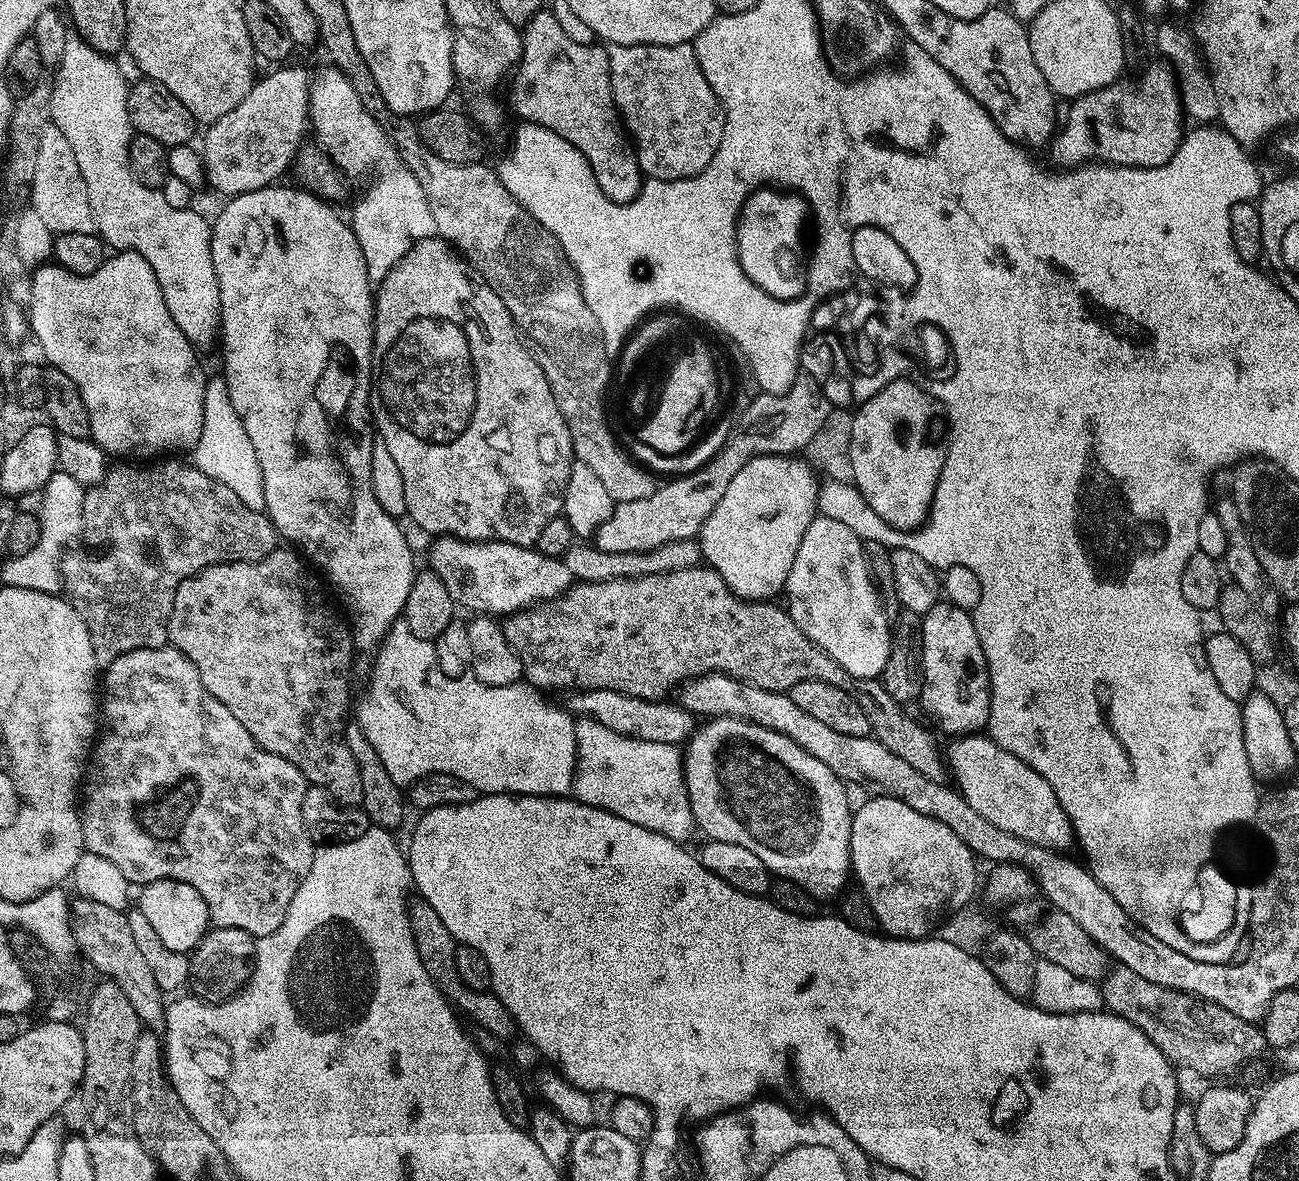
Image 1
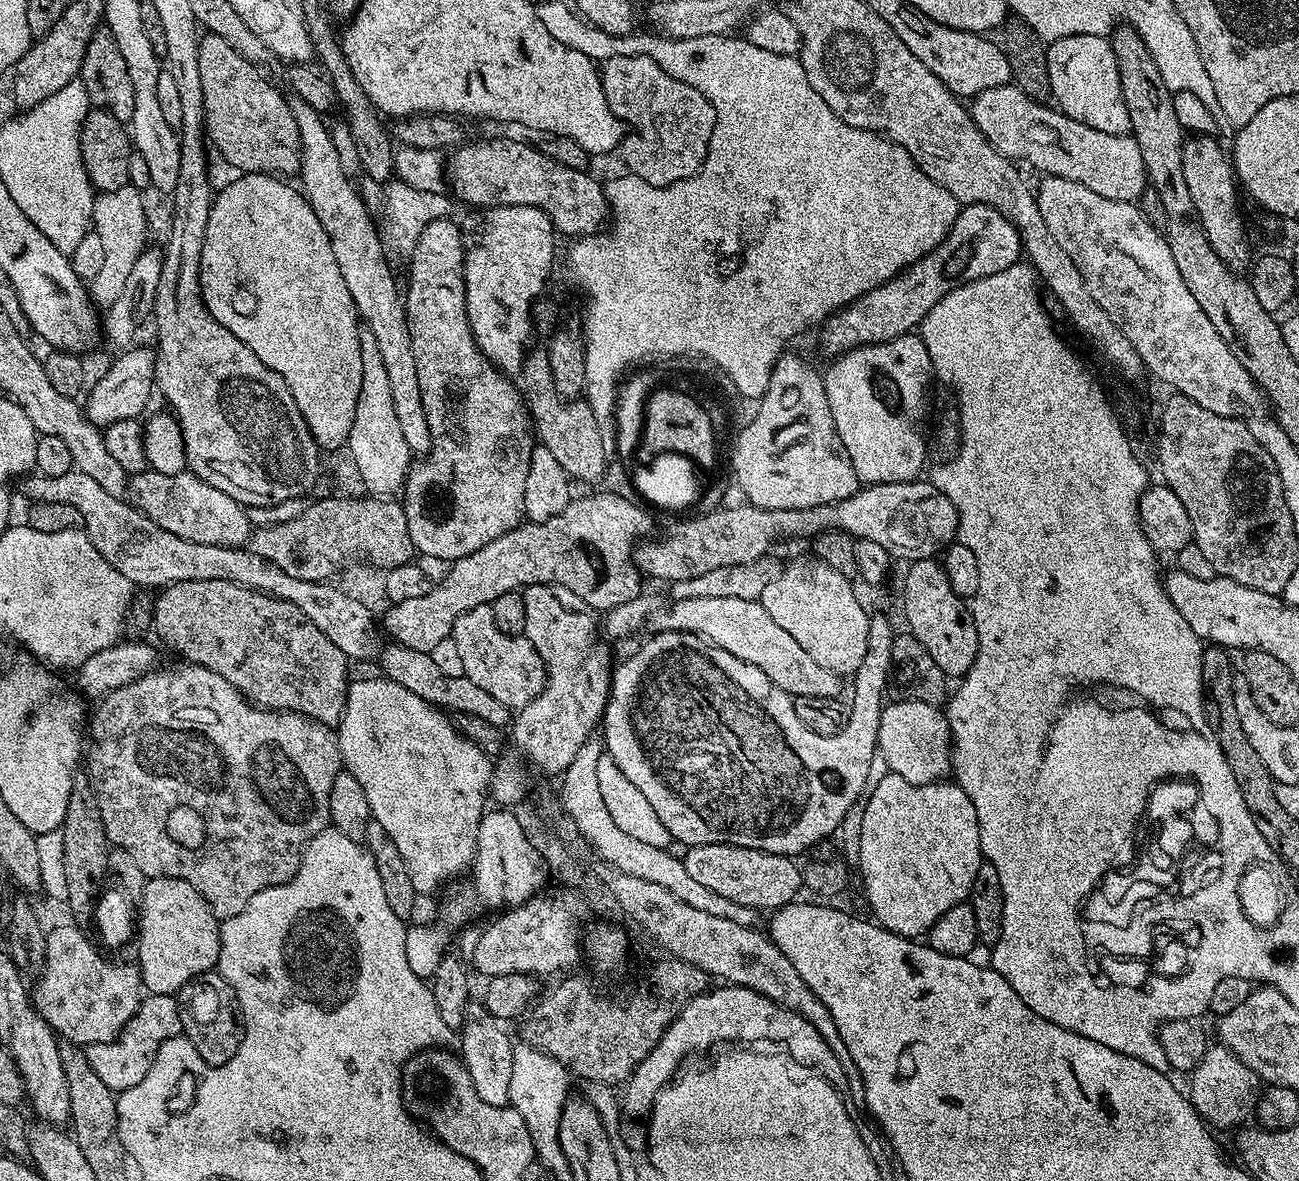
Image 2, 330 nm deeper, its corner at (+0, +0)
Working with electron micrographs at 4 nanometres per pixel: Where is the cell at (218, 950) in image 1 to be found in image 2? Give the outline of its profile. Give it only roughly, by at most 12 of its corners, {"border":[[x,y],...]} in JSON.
{"border":[[219,971],[178,993],[183,1035],[211,1068],[244,1037],[236,992]]}

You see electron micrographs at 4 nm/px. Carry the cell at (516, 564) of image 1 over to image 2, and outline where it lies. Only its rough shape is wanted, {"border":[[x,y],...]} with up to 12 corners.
{"border":[[672,600],[656,632],[689,632],[758,666],[793,698],[836,698],[759,600]]}

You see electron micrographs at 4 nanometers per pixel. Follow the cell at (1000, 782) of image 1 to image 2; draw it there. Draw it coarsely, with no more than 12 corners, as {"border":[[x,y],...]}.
{"border":[[922,701],[885,703],[876,747],[891,775],[934,784],[952,728]]}

